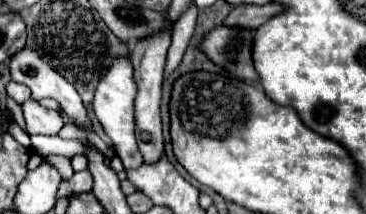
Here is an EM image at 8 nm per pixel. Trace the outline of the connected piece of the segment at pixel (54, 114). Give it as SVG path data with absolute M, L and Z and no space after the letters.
M27 100L27 104L23 104L21 108L23 108L23 114L25 114L29 134L55 136L63 128L63 118L57 110L43 108L35 100Z

